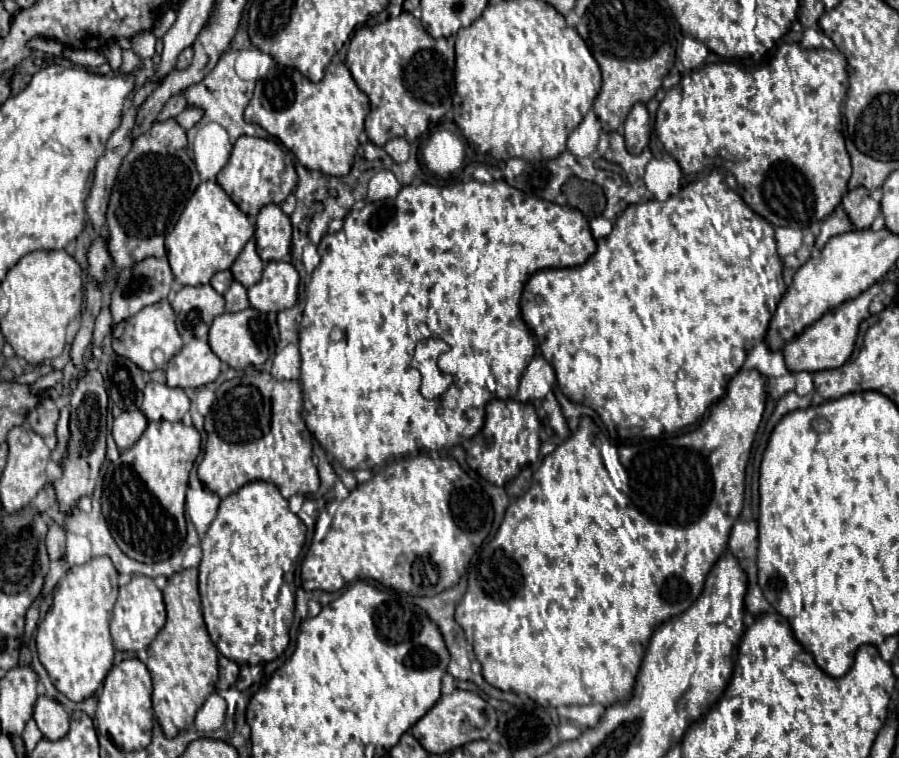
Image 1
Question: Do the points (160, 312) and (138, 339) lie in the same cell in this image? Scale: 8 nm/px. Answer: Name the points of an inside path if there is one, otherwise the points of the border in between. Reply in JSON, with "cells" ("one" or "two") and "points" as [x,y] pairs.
{"cells":"one","points":[[138,328]]}

